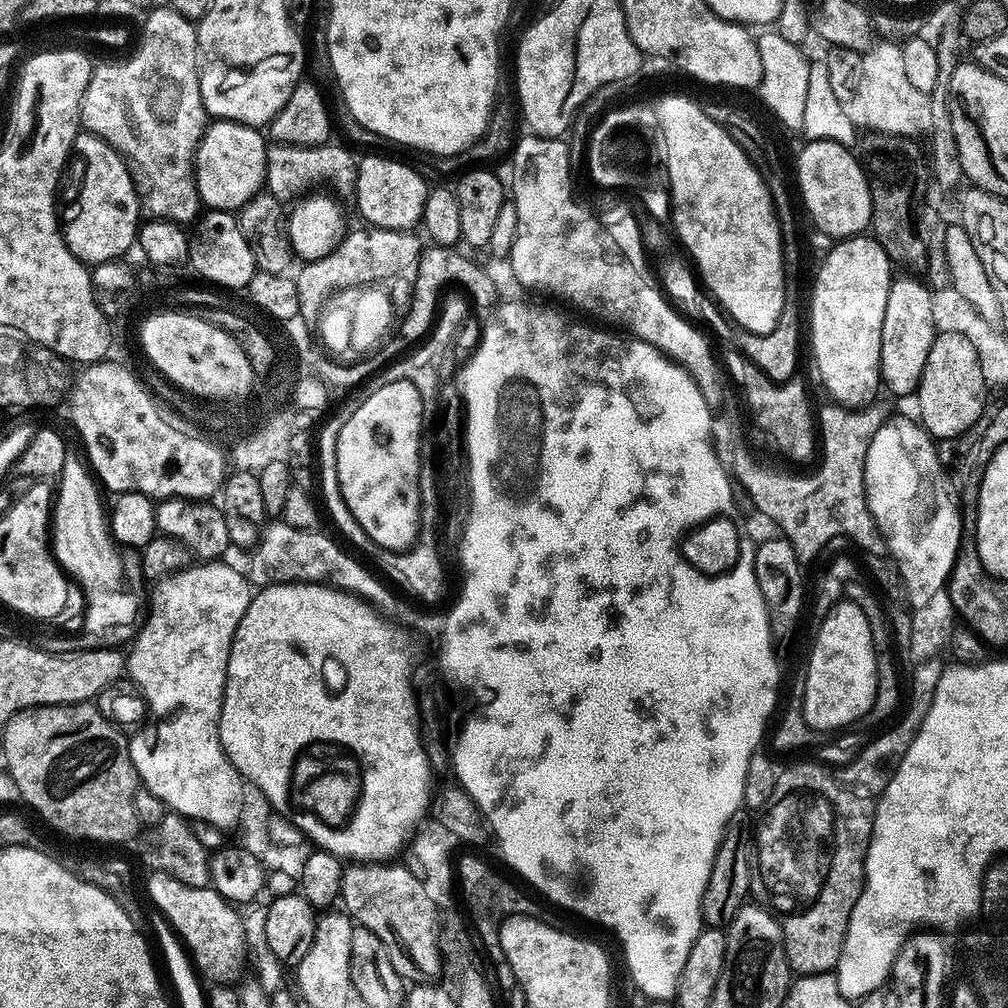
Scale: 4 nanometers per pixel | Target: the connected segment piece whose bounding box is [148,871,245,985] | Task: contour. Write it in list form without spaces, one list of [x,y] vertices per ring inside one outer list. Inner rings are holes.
[[[153,871],[151,875],[148,880],[148,896],[160,907],[157,908],[159,915],[175,929],[190,953],[196,972],[212,984],[235,985],[245,975],[244,924],[236,913],[239,911],[211,886],[186,886],[164,872]]]

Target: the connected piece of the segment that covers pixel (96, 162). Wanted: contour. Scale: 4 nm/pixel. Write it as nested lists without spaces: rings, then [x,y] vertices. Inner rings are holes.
[[[81,131],[77,135],[74,152],[84,159],[84,181],[80,184],[76,213],[62,228],[66,246],[85,266],[119,261],[133,251],[142,223],[142,196],[137,181],[124,157],[93,132]]]

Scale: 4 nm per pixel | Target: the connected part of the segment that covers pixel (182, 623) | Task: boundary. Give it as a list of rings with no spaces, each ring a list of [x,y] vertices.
[[[193,563],[155,587],[157,590],[152,596],[148,621],[139,625],[140,633],[132,644],[132,653],[127,653],[126,672],[131,683],[143,694],[151,719],[156,719],[156,740],[143,744],[133,739],[130,744],[130,758],[136,767],[139,783],[149,788],[175,815],[229,830],[240,823],[246,781],[222,750],[220,711],[234,630],[238,630],[238,622],[242,622],[246,606],[250,606],[254,588],[241,569],[239,572],[224,563]]]

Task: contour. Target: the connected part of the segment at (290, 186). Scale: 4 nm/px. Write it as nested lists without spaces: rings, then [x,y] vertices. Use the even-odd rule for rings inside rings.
[[[325,142],[314,146],[290,146],[289,144],[268,144],[266,150],[266,191],[281,202],[290,202],[301,197],[315,184],[333,184],[342,191],[351,193],[356,186],[357,157],[352,157],[340,144]]]

